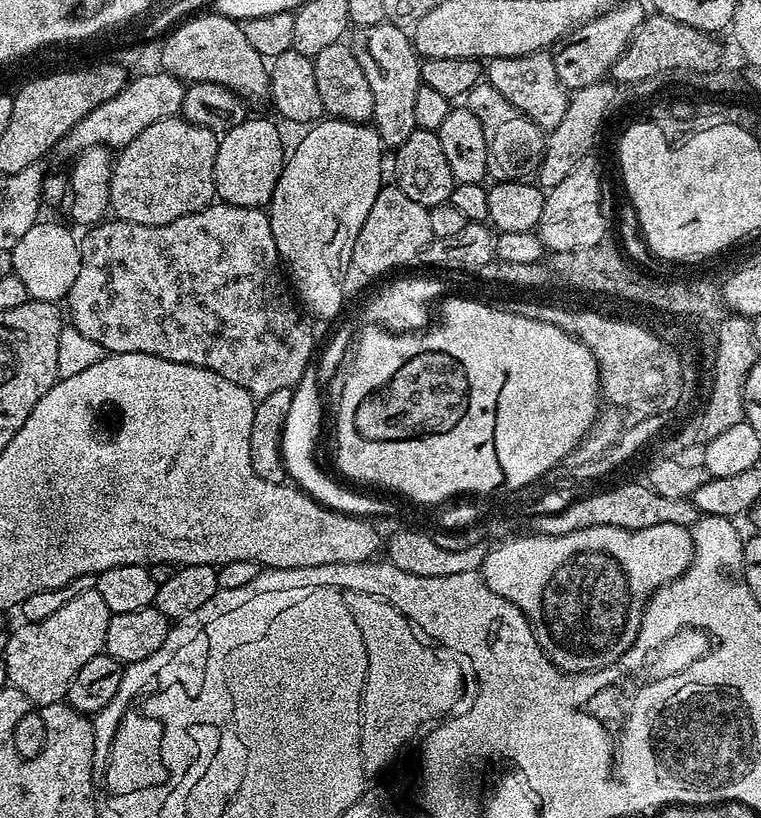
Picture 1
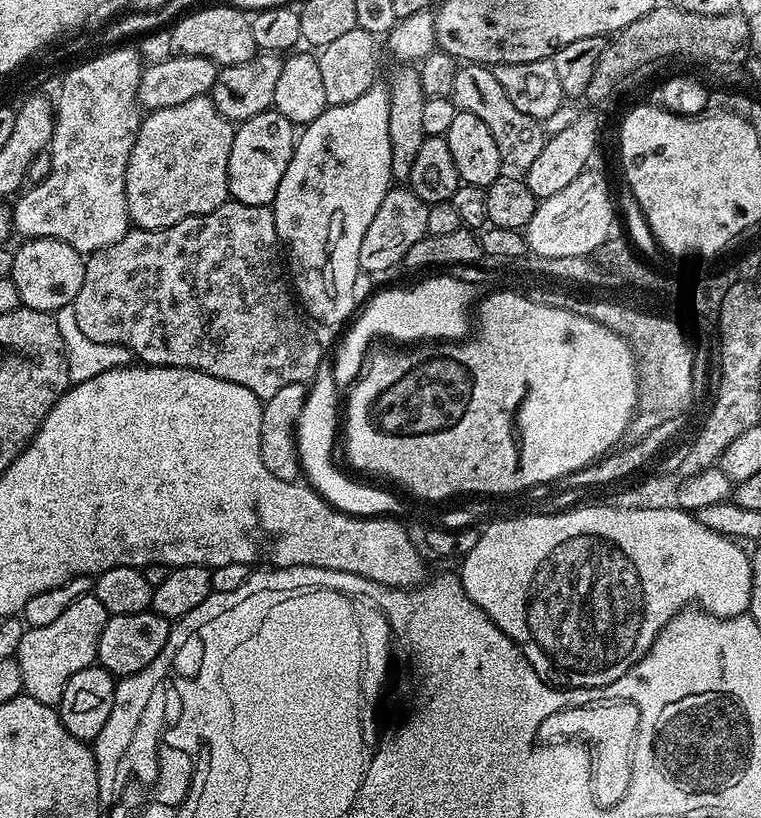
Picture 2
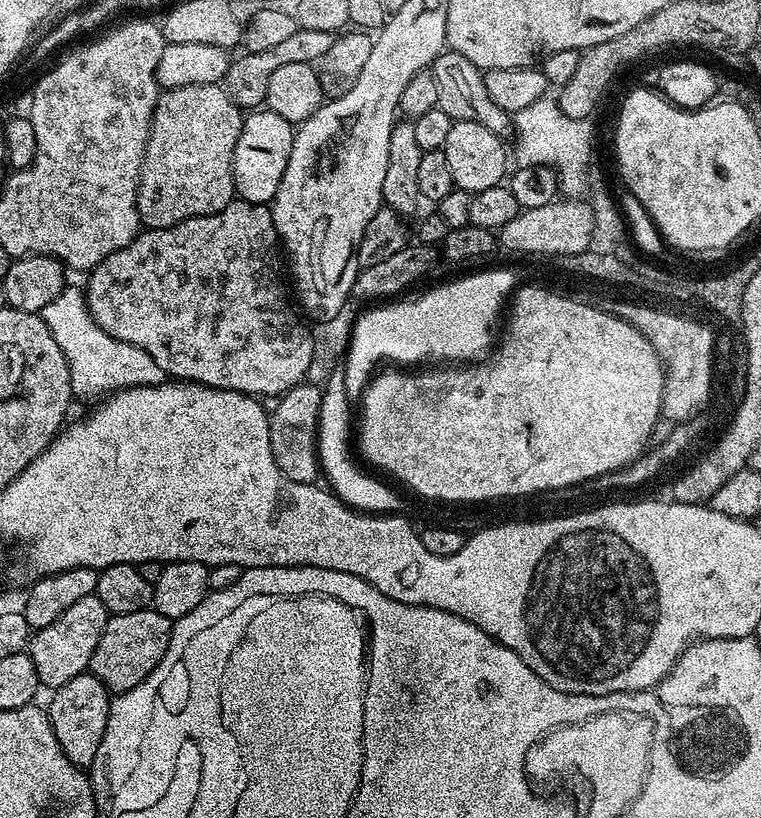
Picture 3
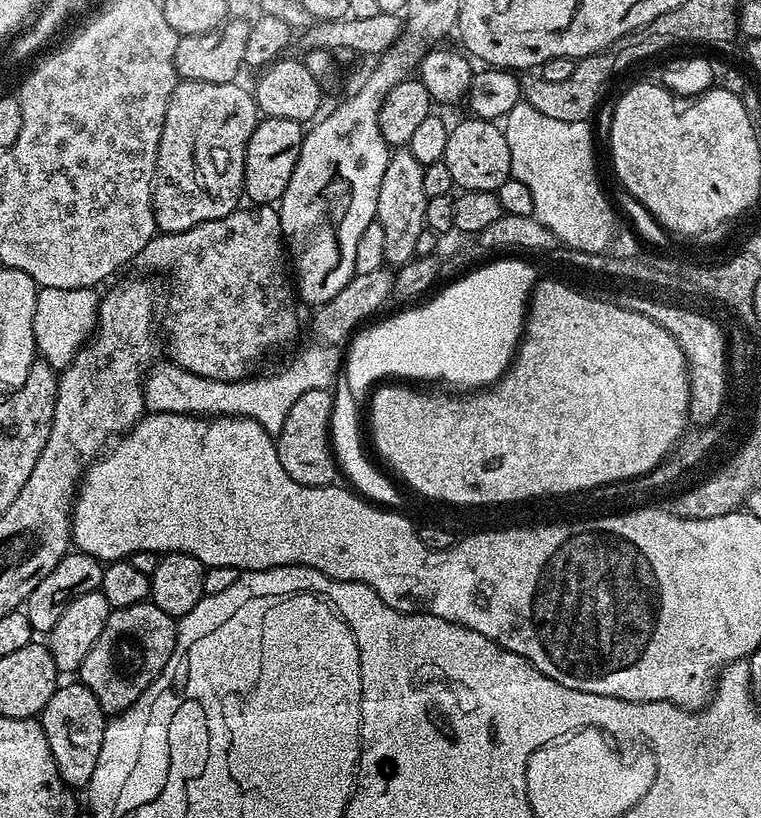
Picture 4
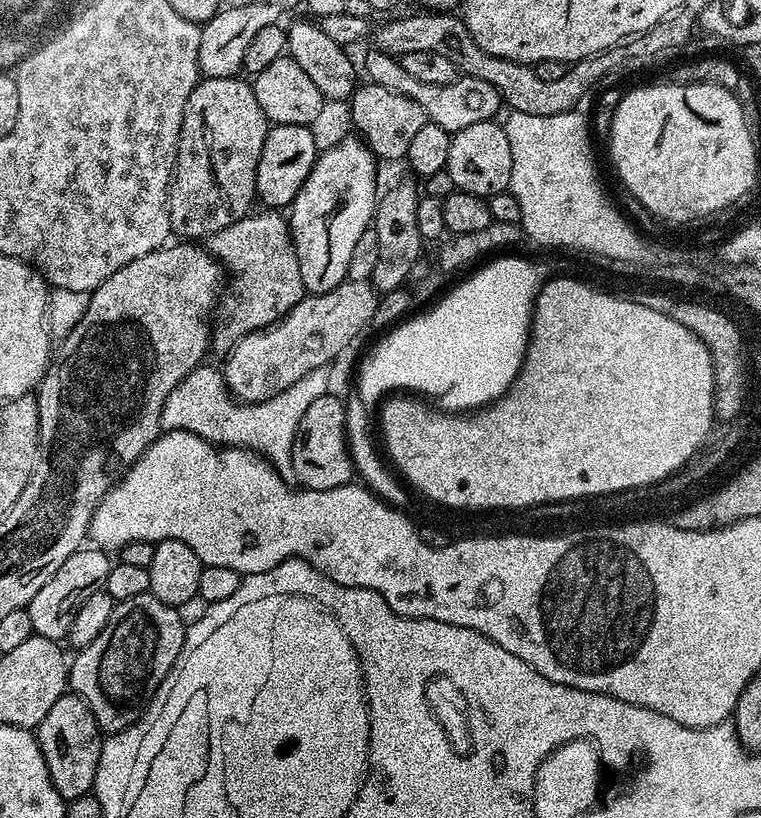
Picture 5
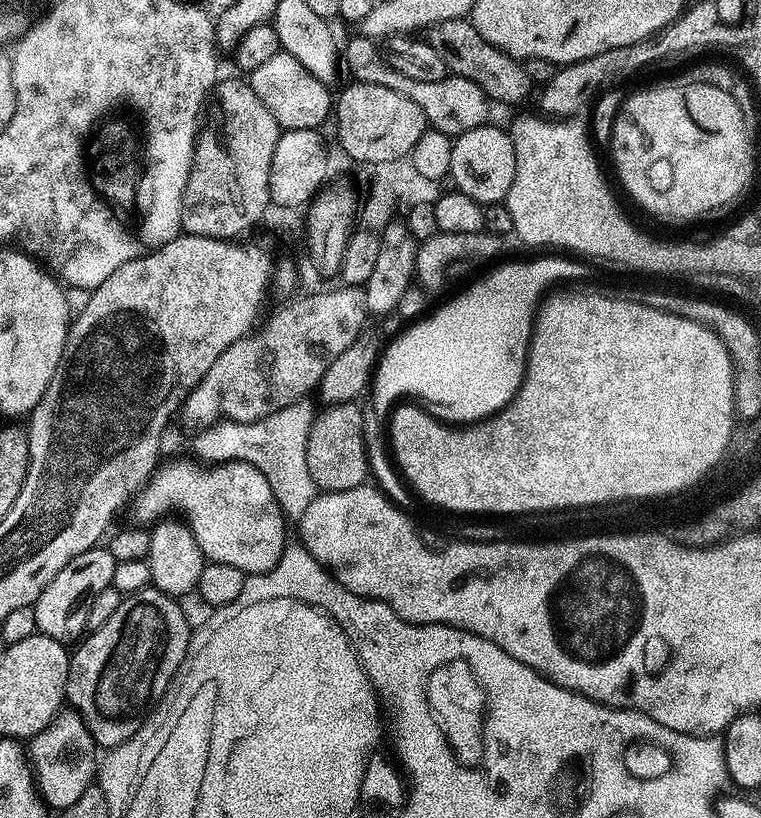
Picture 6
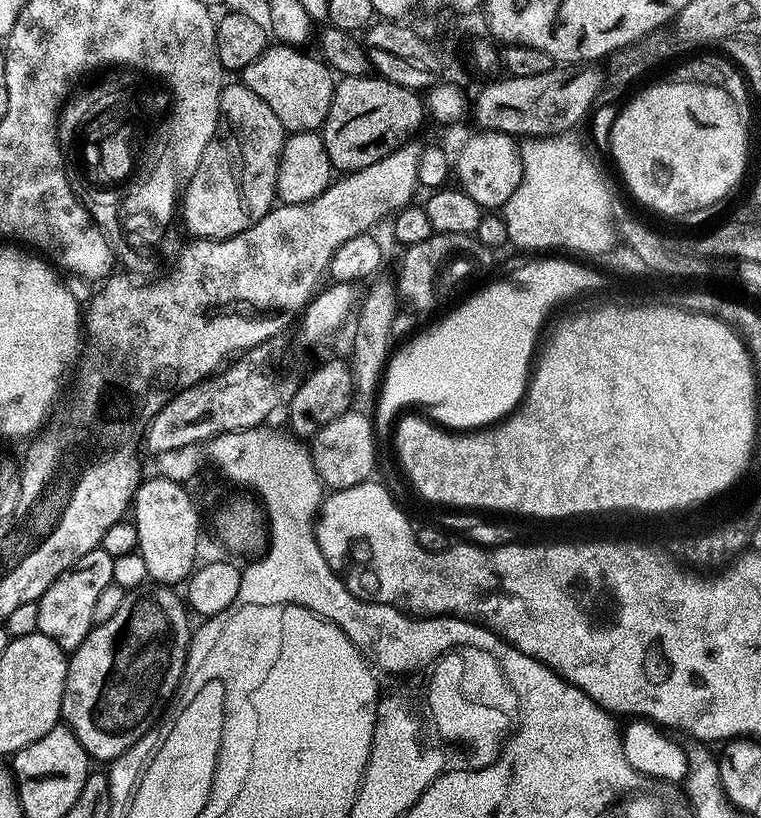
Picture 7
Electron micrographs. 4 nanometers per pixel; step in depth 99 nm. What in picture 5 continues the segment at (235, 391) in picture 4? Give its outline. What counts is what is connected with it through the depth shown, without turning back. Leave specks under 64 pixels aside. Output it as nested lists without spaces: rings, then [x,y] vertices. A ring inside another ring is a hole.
[[[201,366],[186,374],[186,378],[170,390],[162,406],[160,426],[169,432],[192,432],[201,440],[210,440],[221,446],[247,446],[259,450],[281,477],[288,478],[292,476],[291,451],[296,427],[306,406],[310,406],[314,398],[329,395],[327,376],[327,367],[315,368],[268,400],[237,402],[228,391],[223,371],[216,369],[215,372]]]

